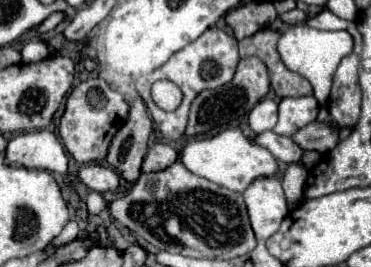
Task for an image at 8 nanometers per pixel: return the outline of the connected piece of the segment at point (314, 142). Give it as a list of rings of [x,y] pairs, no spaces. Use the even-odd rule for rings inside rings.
[[[308,123],[308,127],[302,127],[292,135],[292,141],[306,149],[306,151],[318,151],[328,153],[338,145],[338,127],[330,127],[326,123]]]

